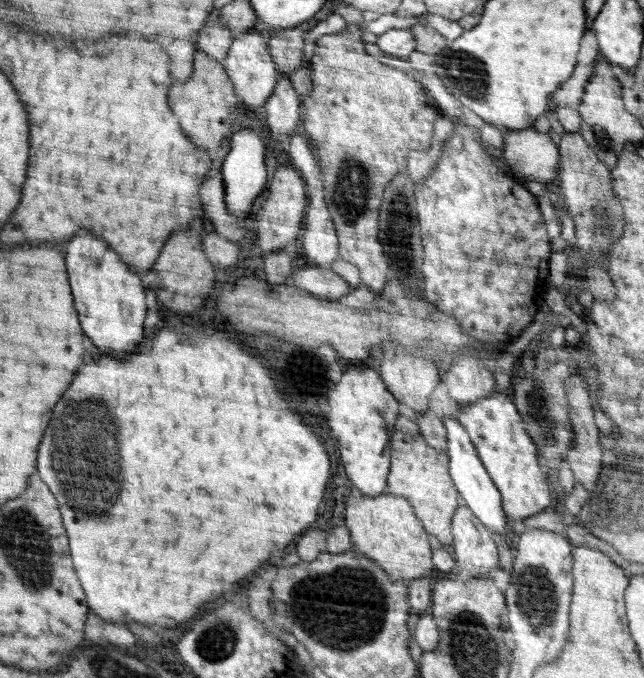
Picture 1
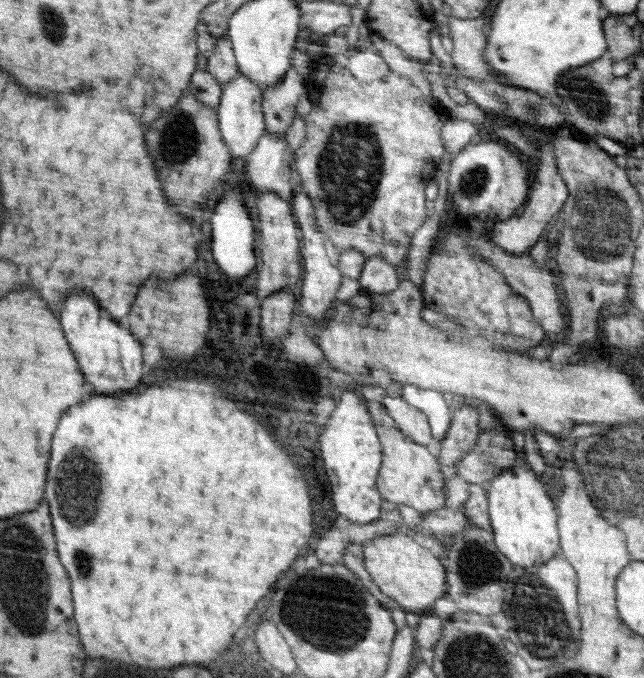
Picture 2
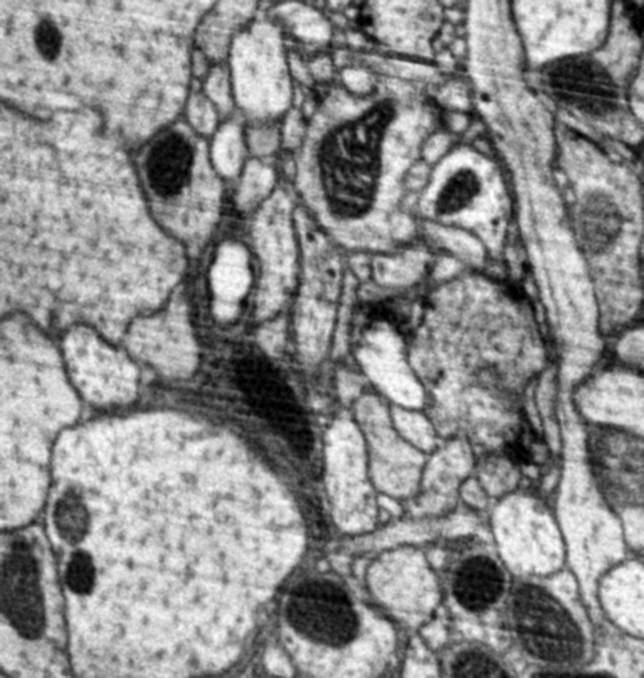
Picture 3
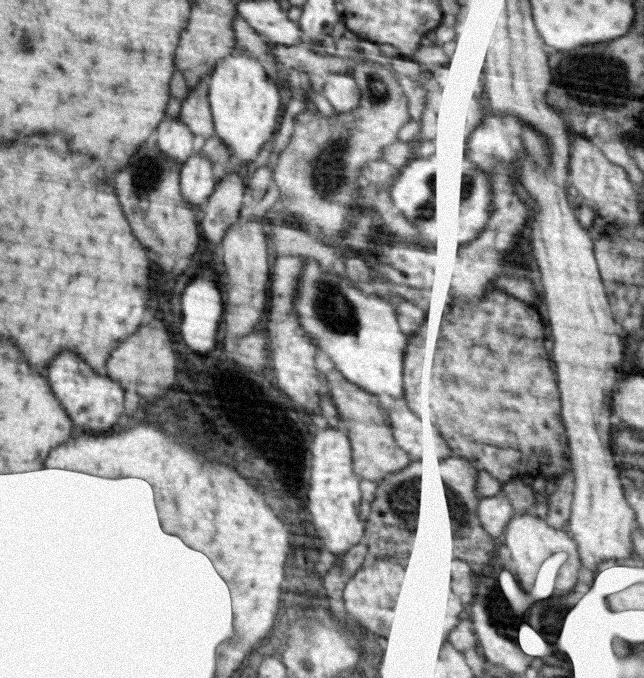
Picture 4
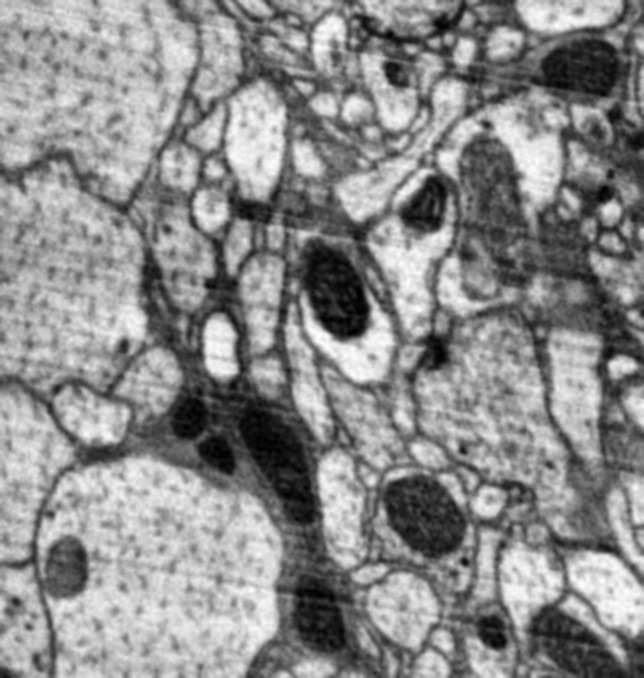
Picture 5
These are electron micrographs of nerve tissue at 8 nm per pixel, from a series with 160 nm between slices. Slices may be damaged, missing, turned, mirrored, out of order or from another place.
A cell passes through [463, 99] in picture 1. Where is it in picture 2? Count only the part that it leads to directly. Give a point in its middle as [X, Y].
[548, 20]

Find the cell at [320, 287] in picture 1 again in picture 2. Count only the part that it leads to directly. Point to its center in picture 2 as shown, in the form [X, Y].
[378, 276]

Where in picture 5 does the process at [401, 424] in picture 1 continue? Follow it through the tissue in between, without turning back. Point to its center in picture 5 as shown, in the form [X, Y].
[374, 436]

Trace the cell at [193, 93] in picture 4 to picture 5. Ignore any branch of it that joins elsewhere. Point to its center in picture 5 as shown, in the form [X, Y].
[207, 135]

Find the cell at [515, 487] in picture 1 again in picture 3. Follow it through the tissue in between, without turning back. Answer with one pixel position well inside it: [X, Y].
[529, 540]

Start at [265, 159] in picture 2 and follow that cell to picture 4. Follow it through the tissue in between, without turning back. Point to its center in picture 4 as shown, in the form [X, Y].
[221, 210]

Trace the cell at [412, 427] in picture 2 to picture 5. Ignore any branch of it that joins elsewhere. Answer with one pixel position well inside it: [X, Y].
[427, 453]

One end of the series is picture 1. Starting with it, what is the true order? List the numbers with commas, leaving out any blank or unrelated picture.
1, 2, 3, 4, 5

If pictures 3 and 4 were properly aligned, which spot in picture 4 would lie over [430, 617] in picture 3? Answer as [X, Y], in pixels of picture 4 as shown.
[454, 620]

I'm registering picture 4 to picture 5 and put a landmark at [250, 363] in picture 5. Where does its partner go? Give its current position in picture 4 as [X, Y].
[229, 360]

